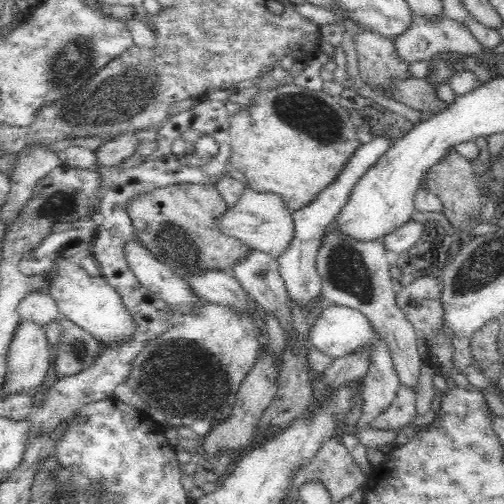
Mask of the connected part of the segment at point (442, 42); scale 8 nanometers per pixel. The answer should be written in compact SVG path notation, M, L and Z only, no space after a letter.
M413 13L410 26L396 38L395 47L398 56L406 61L432 60L437 54L443 52L458 52L461 55L472 55L477 60L481 56L481 52L485 48L470 32L466 25L456 22L448 17L440 17L439 19L428 19L420 17Z

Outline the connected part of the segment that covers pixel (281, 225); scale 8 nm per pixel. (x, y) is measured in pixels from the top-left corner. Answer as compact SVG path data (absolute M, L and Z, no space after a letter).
M248 186L236 205L228 208L224 214L220 214L216 218L216 224L226 236L236 238L244 246L264 252L274 259L277 259L288 249L292 238L294 238L294 220L280 196L272 192L256 192Z

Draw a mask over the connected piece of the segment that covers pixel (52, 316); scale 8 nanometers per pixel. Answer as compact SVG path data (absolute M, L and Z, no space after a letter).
M44 291L29 292L24 300L18 304L17 312L22 320L42 326L62 318L52 295L44 293Z

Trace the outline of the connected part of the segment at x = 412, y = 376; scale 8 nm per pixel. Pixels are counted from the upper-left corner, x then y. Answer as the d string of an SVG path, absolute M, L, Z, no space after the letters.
M332 226L322 238L316 258L317 271L322 277L321 294L324 300L362 312L390 349L393 367L397 370L401 385L416 391L422 363L416 341L418 334L396 303L398 286L390 278L390 262L391 257L382 239L361 242L341 236Z

